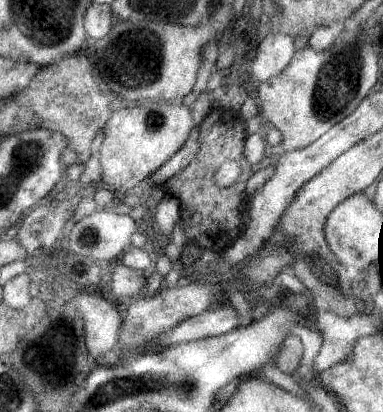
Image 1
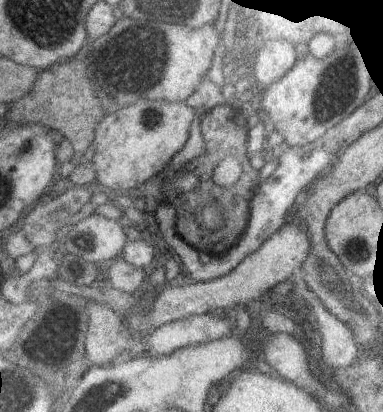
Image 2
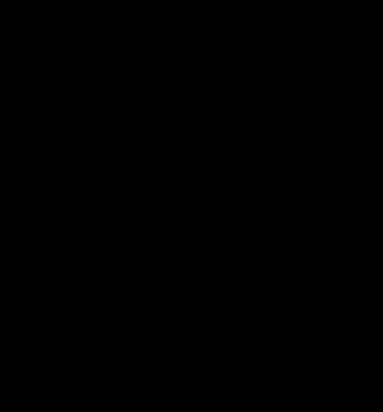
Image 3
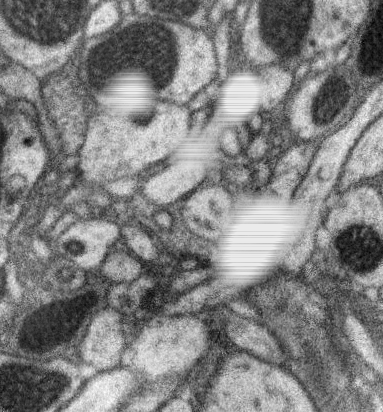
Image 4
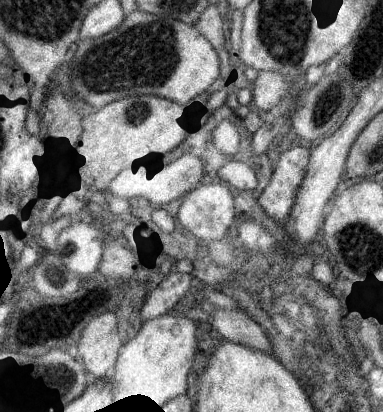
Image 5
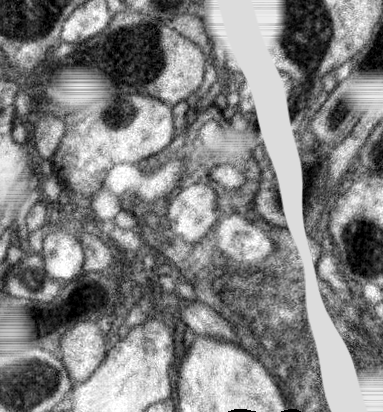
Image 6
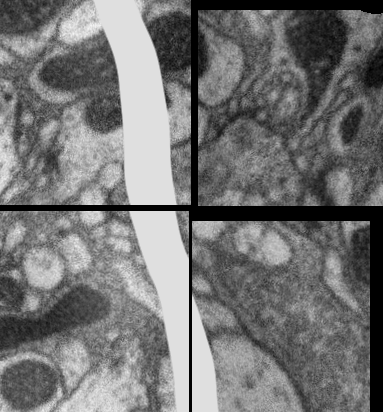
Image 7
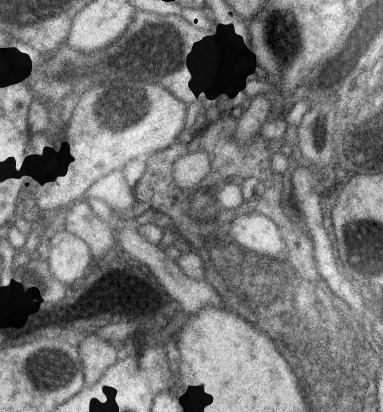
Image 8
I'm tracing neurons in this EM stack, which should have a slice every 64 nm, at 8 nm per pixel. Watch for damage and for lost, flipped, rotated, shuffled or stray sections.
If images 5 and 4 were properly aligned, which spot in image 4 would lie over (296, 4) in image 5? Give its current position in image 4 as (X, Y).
(296, 4)

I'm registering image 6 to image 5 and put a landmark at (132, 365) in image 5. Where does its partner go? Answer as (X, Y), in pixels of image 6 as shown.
(120, 367)

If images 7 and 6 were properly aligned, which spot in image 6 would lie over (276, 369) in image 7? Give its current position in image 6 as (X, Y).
(252, 362)

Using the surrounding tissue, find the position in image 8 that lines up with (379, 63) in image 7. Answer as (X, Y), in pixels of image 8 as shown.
(343, 62)

